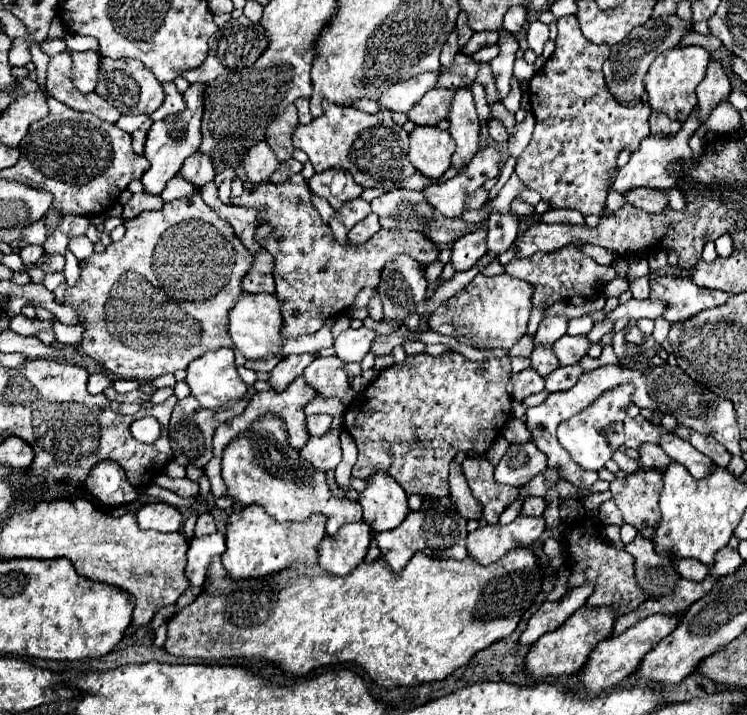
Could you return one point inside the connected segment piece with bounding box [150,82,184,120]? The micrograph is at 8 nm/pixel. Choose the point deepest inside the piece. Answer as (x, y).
(173, 104)

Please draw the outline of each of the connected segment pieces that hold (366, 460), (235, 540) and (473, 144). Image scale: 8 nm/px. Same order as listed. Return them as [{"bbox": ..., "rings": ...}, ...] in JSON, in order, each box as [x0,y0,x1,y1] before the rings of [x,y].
[{"bbox":[344,354,512,496],"rings":[[[460,354],[408,356],[404,362],[394,364],[378,374],[368,388],[354,398],[354,404],[344,414],[344,428],[358,446],[358,460],[352,468],[354,478],[370,478],[376,472],[392,476],[406,494],[448,496],[448,470],[456,452],[478,450],[486,452],[504,430],[508,416],[512,416],[512,398],[506,390],[510,378],[510,358],[490,358],[484,362],[466,360]]]},{"bbox":[222,506,326,580],"rings":[[[246,506],[240,514],[232,514],[226,524],[226,552],[222,554],[222,564],[234,580],[244,578],[264,578],[280,570],[288,570],[296,564],[316,566],[318,546],[324,532],[326,518],[312,516],[306,522],[276,522],[260,506]]]},{"bbox":[448,88,480,174],"rings":[[[470,88],[456,90],[454,100],[450,104],[448,122],[450,122],[448,132],[452,134],[456,142],[456,150],[452,156],[452,168],[460,174],[480,150],[480,124],[478,124]]]}]

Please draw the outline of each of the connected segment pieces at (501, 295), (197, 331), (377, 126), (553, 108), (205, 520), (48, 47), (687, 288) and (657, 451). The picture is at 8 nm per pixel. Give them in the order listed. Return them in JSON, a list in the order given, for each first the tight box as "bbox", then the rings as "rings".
[{"bbox":[428,274,532,348],"rings":[[[478,274],[464,290],[456,292],[436,312],[428,316],[430,330],[454,336],[458,342],[474,348],[512,348],[524,334],[532,310],[532,286],[508,274],[482,276]]]},{"bbox":[64,190,252,382],"rings":[[[196,190],[194,194],[180,198],[180,200],[172,200],[166,202],[162,206],[162,210],[156,212],[144,212],[140,216],[136,216],[134,220],[126,222],[126,236],[118,242],[112,242],[106,246],[104,254],[92,254],[90,258],[86,258],[84,262],[80,262],[80,278],[78,282],[66,290],[66,300],[64,304],[70,304],[78,316],[80,316],[80,324],[84,328],[84,338],[82,338],[82,350],[90,356],[90,358],[98,358],[102,362],[102,366],[116,374],[122,376],[126,380],[138,380],[138,382],[152,382],[158,376],[176,372],[176,370],[184,370],[194,358],[200,358],[202,354],[210,352],[210,350],[218,350],[218,348],[234,348],[232,338],[228,334],[228,314],[236,304],[236,298],[240,298],[242,294],[242,280],[248,272],[248,268],[252,268],[252,254],[244,248],[244,244],[240,244],[240,240],[236,238],[236,234],[232,232],[232,226],[228,224],[228,220],[220,218],[216,214],[214,208],[208,208],[200,196],[200,192]]]},{"bbox":[292,102,416,192],"rings":[[[324,102],[324,114],[306,126],[298,124],[292,134],[292,142],[294,148],[300,148],[308,154],[316,172],[330,168],[348,170],[362,188],[380,188],[388,192],[402,188],[402,180],[416,174],[416,168],[408,160],[408,134],[402,126],[392,122],[390,110],[366,114],[356,108]]]},{"bbox":[516,16,652,216],"rings":[[[576,16],[558,18],[556,50],[546,60],[544,68],[536,72],[536,76],[528,82],[536,128],[530,144],[516,160],[516,174],[526,188],[540,192],[542,200],[548,202],[552,210],[570,208],[570,210],[578,210],[582,216],[602,214],[606,208],[610,172],[616,168],[618,152],[624,148],[628,148],[630,152],[636,152],[640,146],[640,140],[650,134],[648,118],[652,108],[642,102],[622,106],[608,92],[604,74],[602,74],[602,64],[608,60],[608,54],[610,54],[608,46],[604,44],[598,46],[598,44],[592,44],[588,38],[584,38]]]},{"bbox":[196,514,216,538],"rings":[[[204,514],[204,516],[200,516],[198,522],[196,522],[196,536],[200,538],[200,536],[208,536],[208,534],[212,534],[212,532],[216,532],[212,514]]]},{"bbox":[40,39,66,57],"rings":[[[46,39],[43,43],[40,44],[41,50],[46,53],[48,56],[52,57],[58,53],[64,52],[66,47],[63,39]]]},{"bbox":[650,276,730,324],"rings":[[[660,276],[650,280],[650,298],[666,302],[664,318],[670,324],[684,322],[706,308],[722,306],[730,296],[728,292],[716,292],[696,286],[690,278]]]},{"bbox":[638,444,672,470],"rings":[[[642,444],[638,452],[640,452],[640,464],[648,470],[652,470],[652,468],[664,470],[672,462],[672,460],[668,460],[668,454],[664,454],[664,450],[656,444]]]}]

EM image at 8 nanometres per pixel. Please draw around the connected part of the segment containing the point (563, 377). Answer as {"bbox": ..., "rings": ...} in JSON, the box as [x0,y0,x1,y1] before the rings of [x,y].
{"bbox":[546,364,582,392],"rings":[[[578,364],[556,368],[548,378],[546,378],[546,390],[548,392],[562,392],[572,388],[582,374],[582,368]]]}

